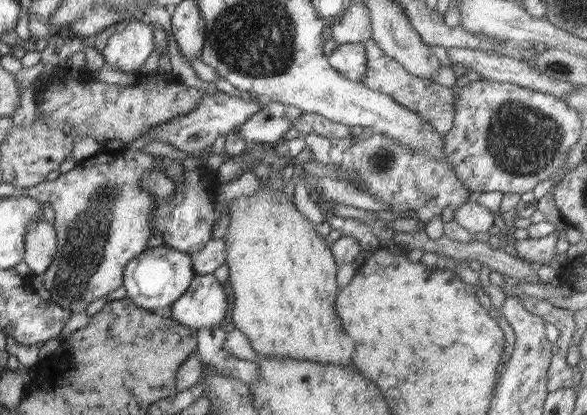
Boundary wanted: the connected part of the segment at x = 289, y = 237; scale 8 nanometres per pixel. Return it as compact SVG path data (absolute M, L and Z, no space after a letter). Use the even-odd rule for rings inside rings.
M269 180L261 182L259 188L253 195L243 195L240 199L232 200L226 204L227 216L229 216L229 223L225 227L225 235L222 237L226 240L226 262L229 267L230 276L229 284L233 288L233 308L231 308L231 318L233 324L241 331L251 343L252 349L258 356L274 356L274 358L296 358L297 360L309 360L309 362L329 362L329 364L341 364L341 366L349 366L351 364L351 356L353 356L353 346L355 342L351 340L351 336L343 330L342 320L339 318L335 310L335 302L340 288L337 285L336 278L336 260L330 243L326 241L327 238L321 237L315 231L315 223L308 220L307 217L301 214L295 202L291 203L288 200L287 193L279 191L275 188L269 187Z

